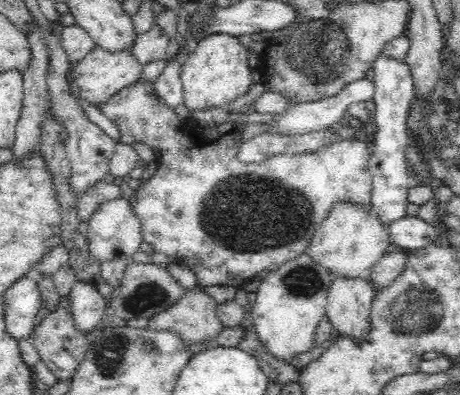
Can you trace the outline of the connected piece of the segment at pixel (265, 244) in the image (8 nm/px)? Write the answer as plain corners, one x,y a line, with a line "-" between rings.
140,76
139,80
134,85
126,86
124,89
114,94
102,105
98,105
98,113
102,113
102,117
106,117
106,121
114,122
114,129
120,129
121,142
131,145
147,145
148,149
153,149
153,153
158,153
156,156
156,173
150,178
149,182
138,190
132,193
132,197
128,200
130,206
133,207
134,216
140,220
140,230
143,236
143,241
150,244
154,251
164,253
170,257
172,262
188,267
192,273
198,278
198,286
205,285
232,285
235,288
242,286
247,280
258,277
261,272
274,272
280,266
285,265
292,259
302,254
310,243
310,239
318,230
318,227
324,222
327,215
334,208
335,203
355,203
355,205
367,207
372,210
371,191
372,191
372,174
369,170
368,146
362,141
358,141
358,137
338,137
338,142
320,146
318,150
313,152
302,152
298,154
278,154
270,156
259,162
242,162
238,158
241,145
246,141
246,129
250,129
250,121
242,121
242,117
246,117
246,113
254,113
254,101
250,101
250,105
242,105
242,109
229,109
226,107
226,113
230,113
230,117
222,117
222,121
218,121
218,125
200,125
190,120
180,120
174,113
174,108
170,109
166,105
166,99
162,96
163,93
154,91
154,81
150,81
150,77

